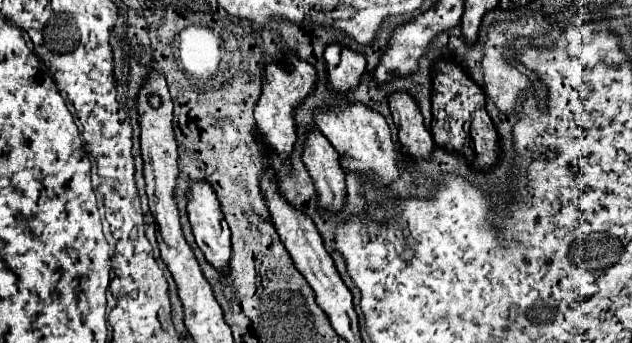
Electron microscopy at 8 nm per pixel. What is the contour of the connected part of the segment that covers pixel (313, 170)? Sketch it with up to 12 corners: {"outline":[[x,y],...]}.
{"outline":[[316,128],[302,162],[318,190],[318,208],[344,208],[340,156]]}

